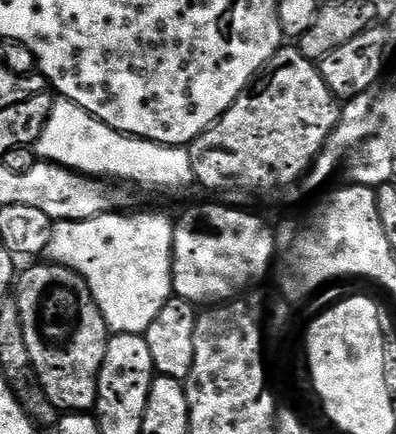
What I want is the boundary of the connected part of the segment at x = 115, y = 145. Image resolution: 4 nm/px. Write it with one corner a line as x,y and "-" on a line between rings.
64,98
54,103
37,139
35,151
42,161
50,164
61,164
87,176
123,180
134,186
150,184
153,188
185,188
195,180
188,147
160,144
117,132
87,110
75,106
75,102

